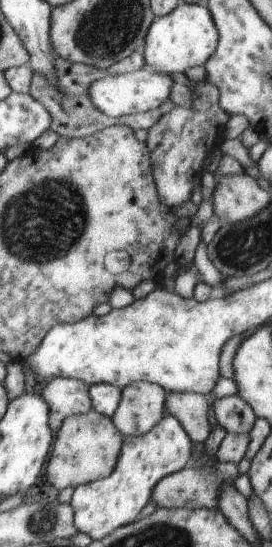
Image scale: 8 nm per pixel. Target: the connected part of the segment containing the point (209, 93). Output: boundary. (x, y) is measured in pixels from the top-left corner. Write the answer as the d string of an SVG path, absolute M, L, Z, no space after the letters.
M195 82L191 85L194 104L191 108L175 106L163 116L155 127L148 129L146 145L152 152L151 162L153 177L157 187L159 200L167 207L179 207L189 200L195 179L203 169L207 157L219 151L225 140L224 132L229 115L221 109L219 91L215 85L205 82Z

